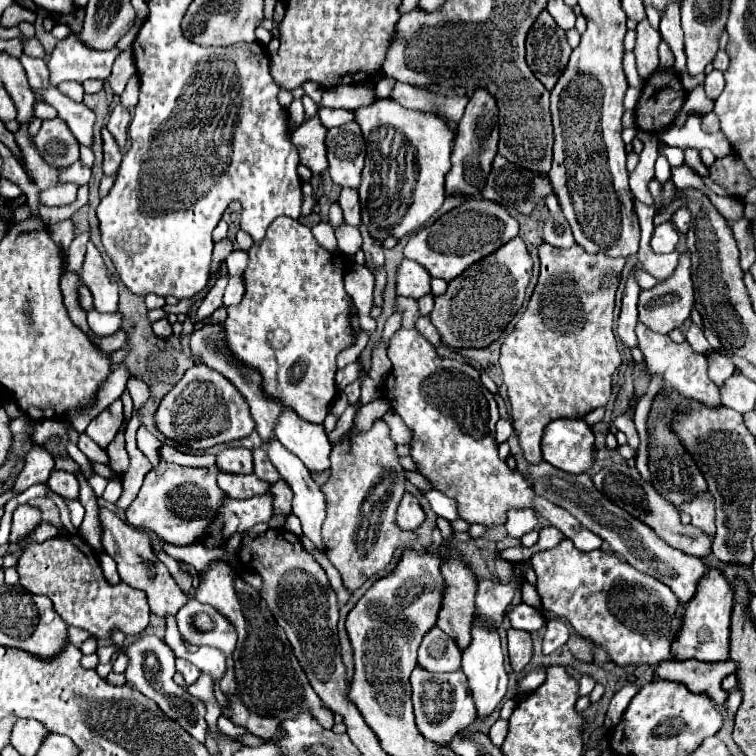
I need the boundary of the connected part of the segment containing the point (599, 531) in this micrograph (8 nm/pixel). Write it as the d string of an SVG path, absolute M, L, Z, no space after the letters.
M540 461L538 465L528 465L528 479L530 479L530 485L536 491L536 495L560 505L570 515L574 515L580 521L580 525L584 525L586 529L596 533L602 541L606 541L610 545L610 549L618 557L622 557L626 563L630 563L634 569L648 573L652 577L656 577L660 583L668 585L682 603L692 599L692 593L696 591L696 581L704 575L704 569L706 569L704 563L698 557L680 553L678 549L666 545L648 525L644 525L636 517L632 517L630 513L626 513L624 509L620 509L618 505L608 501L592 485L590 475L586 475L586 473L570 475L570 473L564 473L556 467L552 467L546 461Z

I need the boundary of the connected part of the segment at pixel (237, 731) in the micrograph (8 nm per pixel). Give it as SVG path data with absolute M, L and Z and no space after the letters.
M222 715L222 717L218 719L218 727L220 727L220 731L222 731L222 733L226 733L226 735L234 735L234 737L236 737L236 735L240 737L242 733L244 733L244 735L249 733L244 727L238 727L238 725L234 725L232 721L228 721L228 717L226 717L226 715Z

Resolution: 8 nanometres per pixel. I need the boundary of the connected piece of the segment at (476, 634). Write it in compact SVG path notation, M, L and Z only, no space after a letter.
M472 621L472 641L470 645L462 651L462 671L468 677L468 685L472 689L472 697L476 703L476 711L478 717L486 717L494 711L494 707L500 703L500 699L506 693L508 687L508 677L502 665L504 657L502 657L502 649L500 649L500 637L498 637L498 629L490 627L486 629L486 625L482 625L480 621Z

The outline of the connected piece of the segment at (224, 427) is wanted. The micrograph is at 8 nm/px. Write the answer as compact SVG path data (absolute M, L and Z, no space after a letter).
M206 365L190 367L174 389L162 399L156 411L156 427L170 439L192 449L206 449L218 443L230 443L254 431L248 401L242 393L218 371Z

